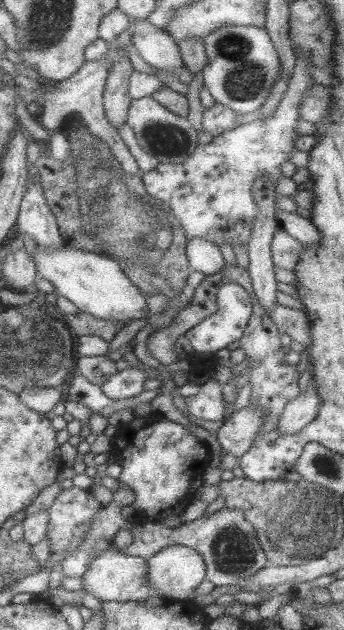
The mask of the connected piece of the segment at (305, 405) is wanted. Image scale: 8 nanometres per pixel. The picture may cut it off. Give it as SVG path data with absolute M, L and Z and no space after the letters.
M311 382L305 393L290 400L277 420L276 431L283 434L297 434L313 422L319 408L320 396Z

